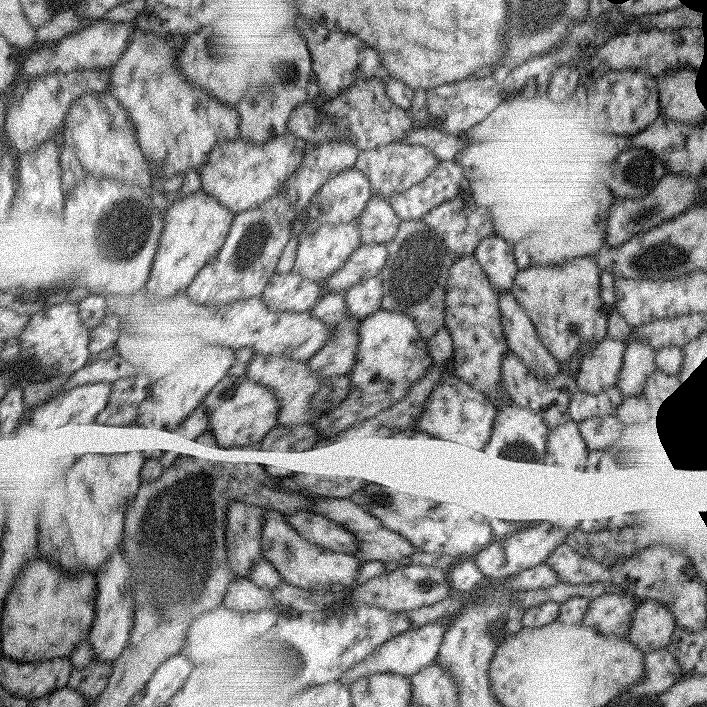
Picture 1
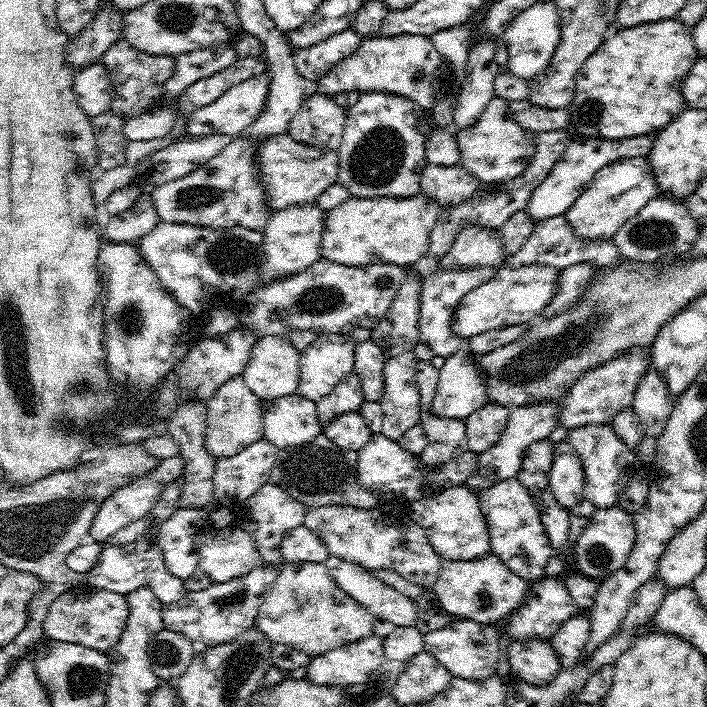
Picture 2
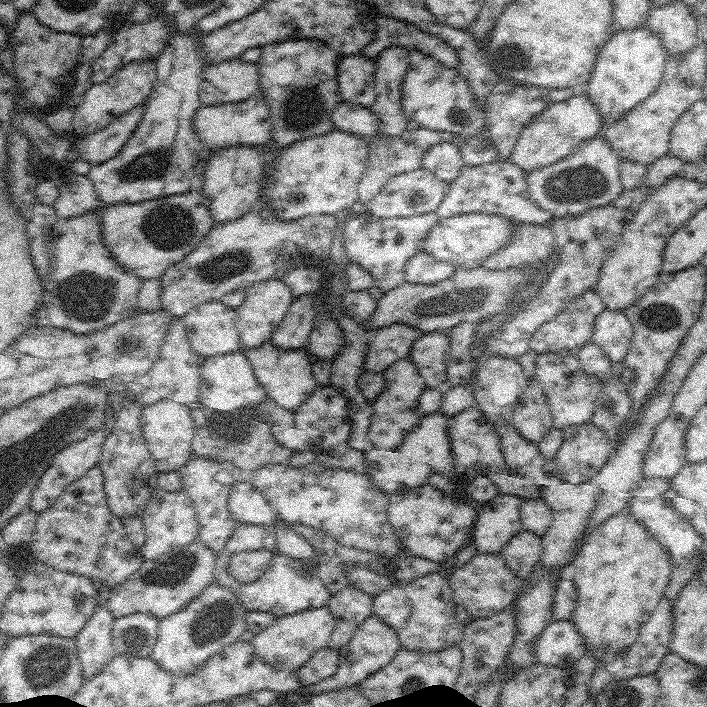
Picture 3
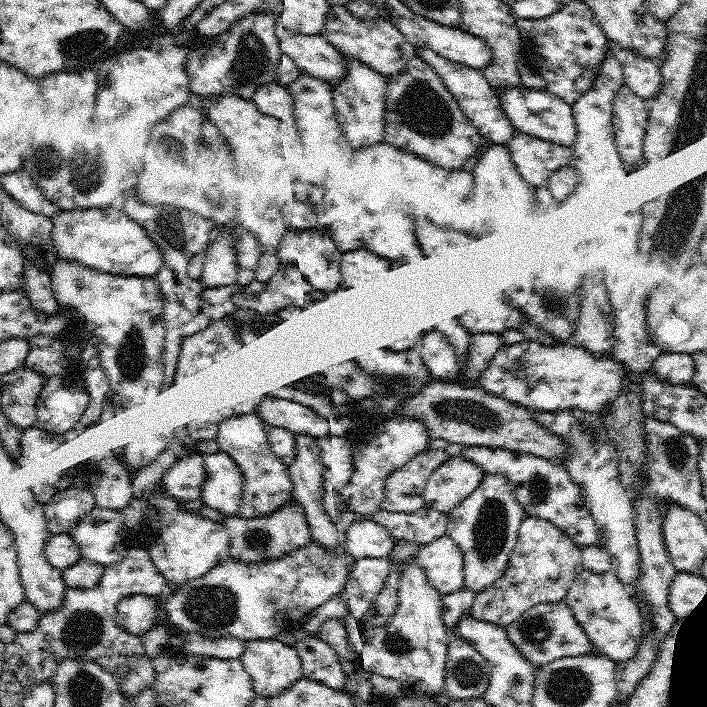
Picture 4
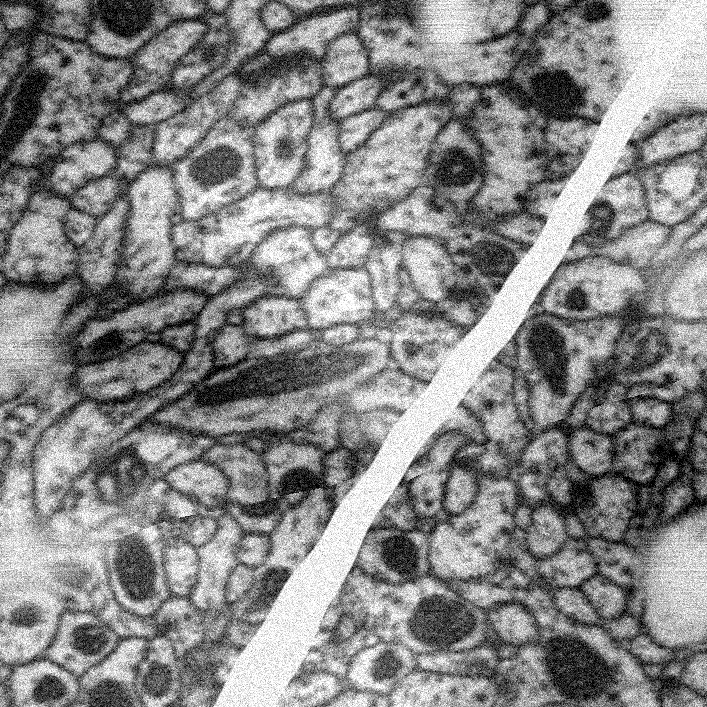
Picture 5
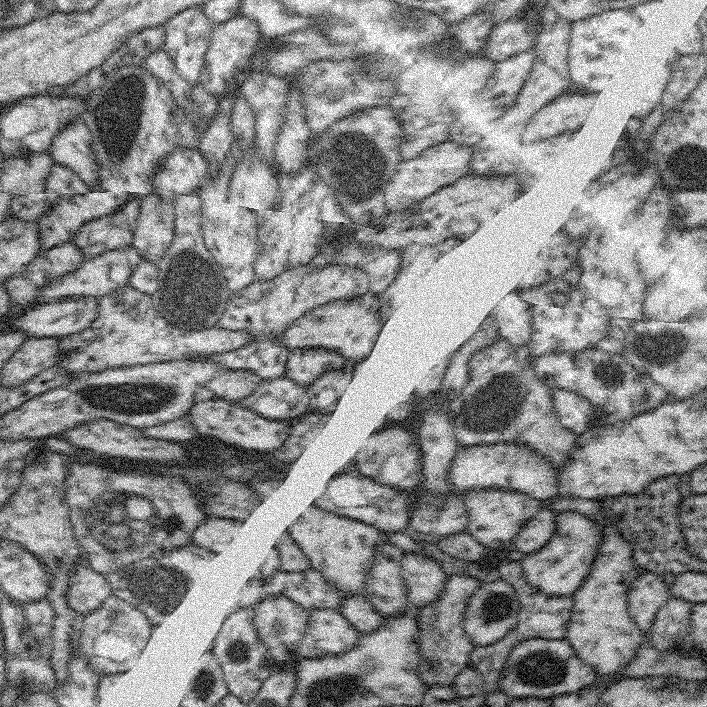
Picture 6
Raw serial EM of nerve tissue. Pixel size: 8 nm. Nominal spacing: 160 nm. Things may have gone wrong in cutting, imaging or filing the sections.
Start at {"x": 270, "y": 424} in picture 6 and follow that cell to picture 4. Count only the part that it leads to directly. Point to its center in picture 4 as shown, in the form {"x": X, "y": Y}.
{"x": 559, "y": 377}

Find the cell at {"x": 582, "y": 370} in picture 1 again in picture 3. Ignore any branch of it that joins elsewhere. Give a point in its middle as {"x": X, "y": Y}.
{"x": 291, "y": 640}

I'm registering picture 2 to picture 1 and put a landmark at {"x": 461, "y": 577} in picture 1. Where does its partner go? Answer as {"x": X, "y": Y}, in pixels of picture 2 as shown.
{"x": 576, "y": 583}

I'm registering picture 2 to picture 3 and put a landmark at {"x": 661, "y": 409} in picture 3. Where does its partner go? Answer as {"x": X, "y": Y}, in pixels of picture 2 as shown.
{"x": 698, "y": 504}

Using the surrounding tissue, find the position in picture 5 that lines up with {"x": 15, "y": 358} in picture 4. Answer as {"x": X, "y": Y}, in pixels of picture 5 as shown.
{"x": 629, "y": 408}

